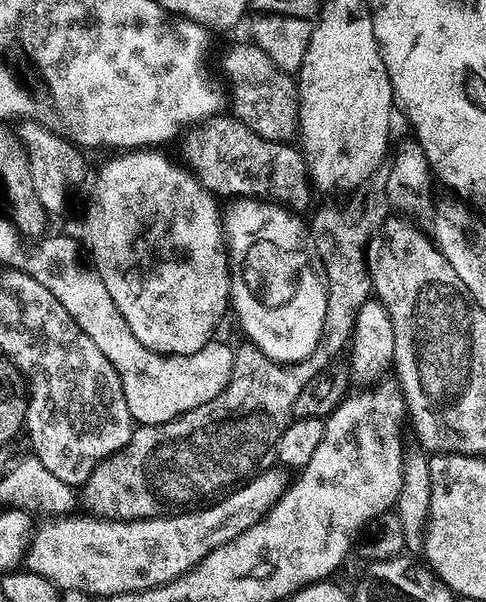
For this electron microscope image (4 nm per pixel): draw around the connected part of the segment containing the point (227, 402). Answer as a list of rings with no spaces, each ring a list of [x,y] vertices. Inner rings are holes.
[[[368,196],[368,200],[376,200],[376,208],[372,208],[372,212],[364,212],[364,220],[352,220],[352,224],[344,224],[344,232],[324,232],[324,220],[310,220],[310,248],[326,281],[328,309],[320,345],[308,359],[294,365],[276,364],[252,343],[244,342],[241,348],[235,349],[236,361],[232,377],[222,394],[170,422],[139,425],[133,431],[127,446],[103,460],[83,484],[82,500],[86,506],[104,506],[104,518],[112,520],[119,520],[122,510],[123,514],[130,514],[130,520],[170,516],[187,509],[203,508],[220,500],[254,479],[263,470],[273,467],[278,438],[282,438],[282,430],[286,430],[286,426],[294,419],[292,411],[298,394],[302,393],[302,388],[312,378],[333,363],[337,357],[335,355],[343,347],[347,347],[356,325],[358,310],[373,295],[372,278],[368,274],[366,259],[368,241],[364,238],[364,232],[368,232],[368,228],[372,228],[376,220],[388,218],[384,214],[384,200],[380,200],[380,196]]]

